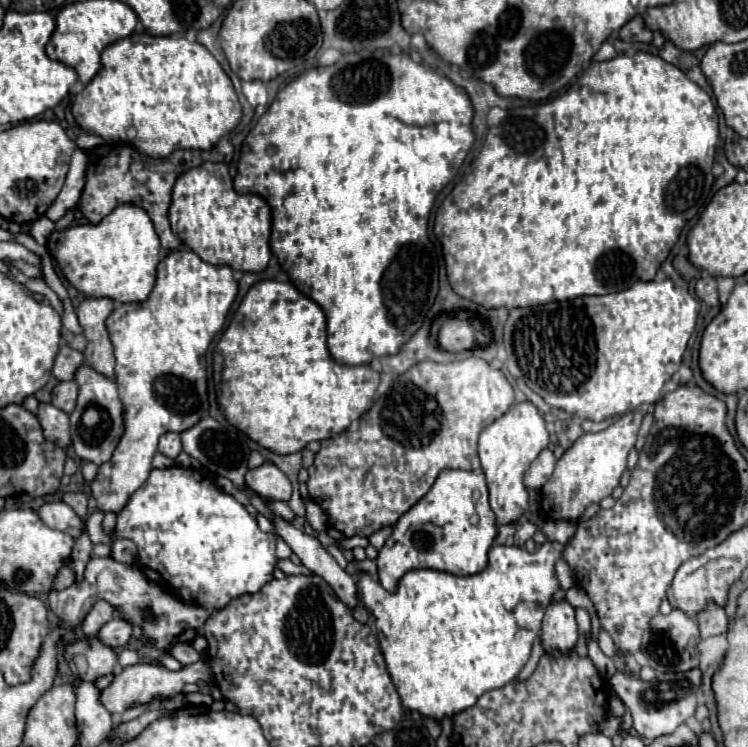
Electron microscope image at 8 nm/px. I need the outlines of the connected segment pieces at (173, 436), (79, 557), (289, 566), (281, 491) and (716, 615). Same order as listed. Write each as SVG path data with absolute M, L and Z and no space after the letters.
M166 433L166 435L162 435L162 439L158 443L158 451L164 453L164 455L168 455L168 457L172 457L172 459L176 459L178 453L182 451L180 435L178 433Z
M84 533L80 539L76 539L76 545L74 545L74 551L72 551L72 561L70 561L70 567L76 575L76 581L82 581L82 575L84 575L84 567L86 567L86 561L90 559L90 553L92 553L92 543L90 543L90 537Z
M278 559L278 569L280 571L284 571L286 575L298 575L298 573L310 573L306 567L302 567L302 565L294 565L290 559Z
M264 463L258 469L250 469L246 473L246 485L268 499L288 501L292 495L292 485L288 477L274 463Z
M710 603L704 611L700 611L696 615L696 623L700 627L702 639L728 631L728 617L726 617L724 609L720 605L716 605L716 603Z

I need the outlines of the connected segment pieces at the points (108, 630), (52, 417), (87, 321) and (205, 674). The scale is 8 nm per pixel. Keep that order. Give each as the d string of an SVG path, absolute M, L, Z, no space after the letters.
M114 617L112 621L108 621L100 631L98 631L98 637L110 645L110 647L124 647L128 641L130 641L130 623L122 617Z
M40 403L36 415L38 415L42 431L50 443L54 443L58 447L70 445L70 421L62 409L54 407L52 403Z
M108 297L84 299L76 309L78 323L88 341L84 349L84 361L106 377L114 377L114 353L104 325L112 309L114 303Z
M200 659L192 665L186 665L180 671L168 671L162 665L152 665L152 663L136 663L132 667L124 667L120 673L114 675L112 683L100 691L100 703L114 715L120 715L122 711L126 711L128 707L134 705L142 705L148 703L152 699L160 699L160 697L174 697L178 693L182 693L182 687L186 683L196 683L196 681L210 681L210 665L208 661Z

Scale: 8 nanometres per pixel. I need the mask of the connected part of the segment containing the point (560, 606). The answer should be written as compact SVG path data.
M568 601L548 605L542 621L540 641L548 655L552 655L552 651L562 651L566 655L574 649L578 641L578 627L574 619L574 607Z

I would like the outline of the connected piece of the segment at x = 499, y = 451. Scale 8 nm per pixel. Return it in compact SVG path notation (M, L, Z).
M530 401L516 403L506 415L496 419L480 433L478 455L482 461L482 471L488 481L490 507L496 515L498 525L514 523L528 511L528 491L522 483L522 477L530 463L538 457L538 453L548 447L548 443L550 439L544 417Z

